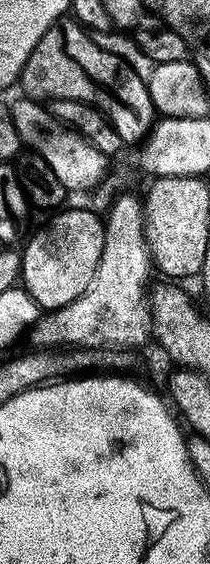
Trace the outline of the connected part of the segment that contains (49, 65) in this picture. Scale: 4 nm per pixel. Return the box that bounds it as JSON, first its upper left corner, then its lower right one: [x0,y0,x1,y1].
[19,17,158,144]

